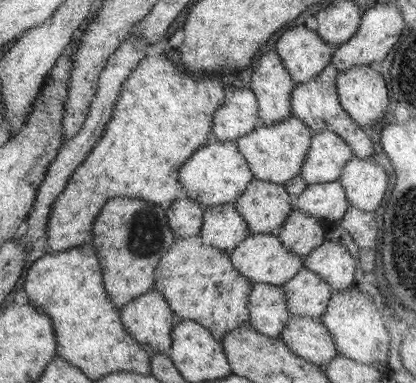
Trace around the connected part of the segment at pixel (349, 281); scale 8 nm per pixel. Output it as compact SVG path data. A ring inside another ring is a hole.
M331 240L324 241L304 258L304 267L318 274L328 286L331 294L355 285L357 259L344 245Z

